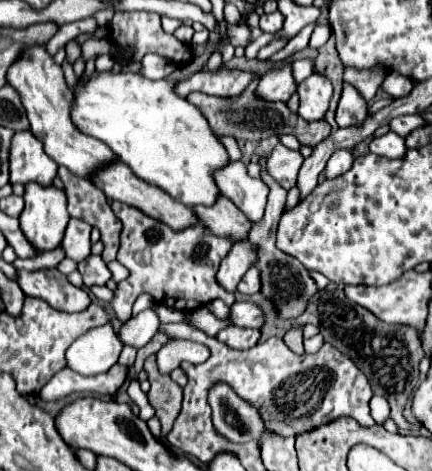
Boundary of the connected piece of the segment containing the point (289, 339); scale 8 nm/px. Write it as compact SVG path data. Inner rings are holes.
M292 327L286 335L284 335L284 343L298 355L304 353L304 347L302 347L302 329L300 327Z

